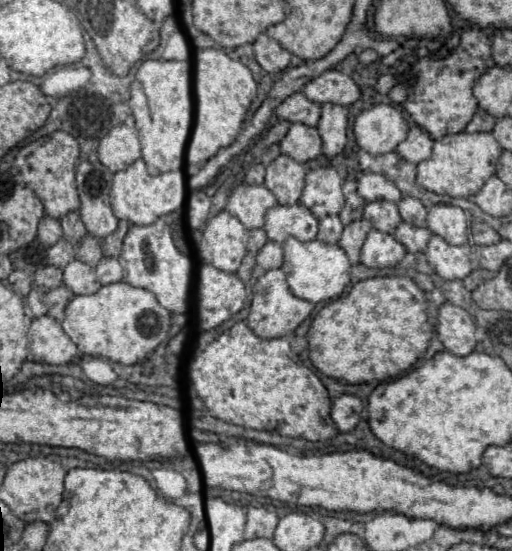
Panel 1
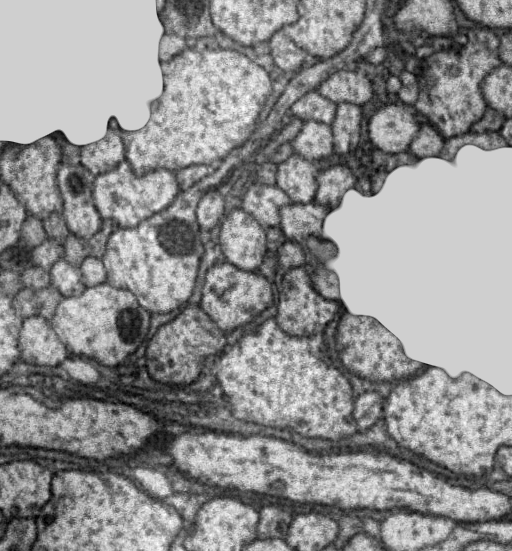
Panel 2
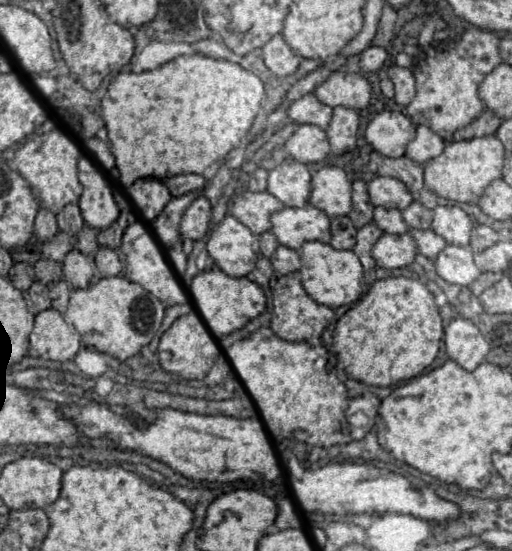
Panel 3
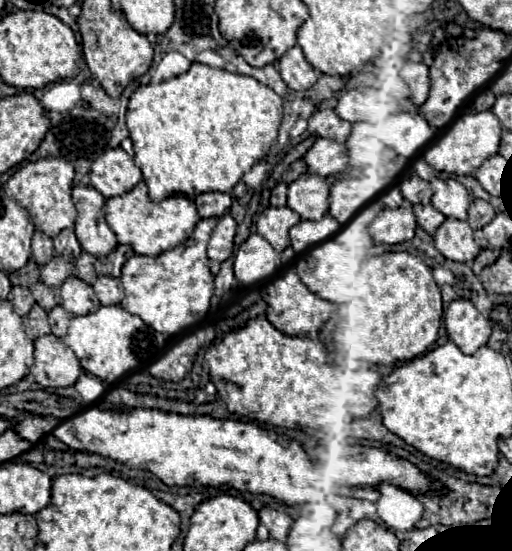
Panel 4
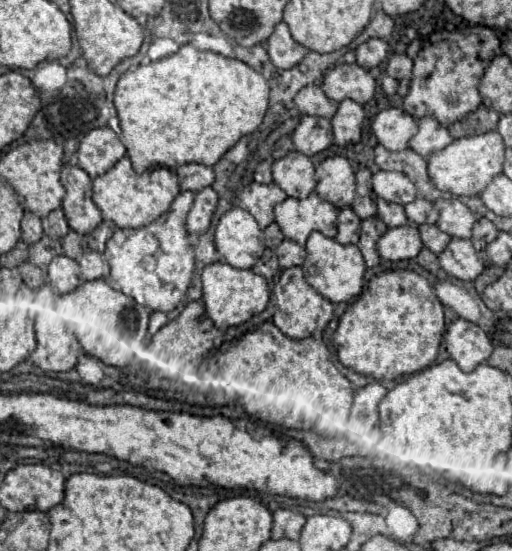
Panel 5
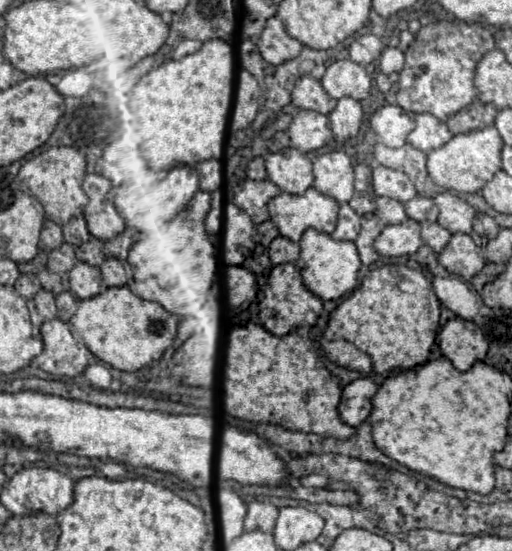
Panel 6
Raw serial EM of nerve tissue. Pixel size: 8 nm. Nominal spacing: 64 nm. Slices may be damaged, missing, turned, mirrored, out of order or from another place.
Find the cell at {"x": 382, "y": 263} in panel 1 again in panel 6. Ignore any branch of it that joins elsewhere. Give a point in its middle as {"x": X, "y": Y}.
{"x": 402, "y": 239}

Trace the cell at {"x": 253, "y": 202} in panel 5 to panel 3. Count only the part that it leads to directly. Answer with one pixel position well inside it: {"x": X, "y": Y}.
{"x": 255, "y": 209}

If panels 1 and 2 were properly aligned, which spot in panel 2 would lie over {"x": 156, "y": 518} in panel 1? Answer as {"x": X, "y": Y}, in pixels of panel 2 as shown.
{"x": 144, "y": 519}

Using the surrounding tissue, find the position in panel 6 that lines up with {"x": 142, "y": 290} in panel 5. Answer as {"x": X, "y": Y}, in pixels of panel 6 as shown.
{"x": 169, "y": 297}

